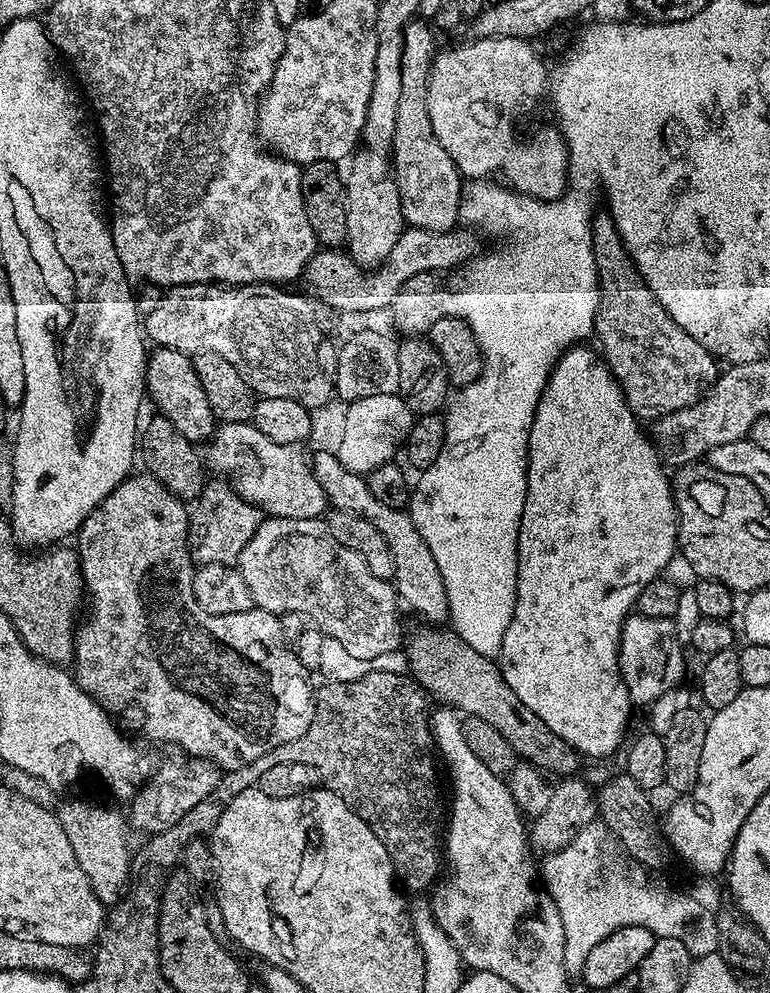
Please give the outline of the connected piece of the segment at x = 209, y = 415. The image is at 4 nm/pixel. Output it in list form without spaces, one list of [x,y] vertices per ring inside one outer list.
[[[157,347],[148,357],[144,387],[147,399],[156,403],[155,411],[165,416],[186,438],[193,442],[207,442],[218,427],[218,421],[210,401],[206,399],[206,390],[202,390],[202,382],[198,382],[198,374],[193,357],[176,348]]]

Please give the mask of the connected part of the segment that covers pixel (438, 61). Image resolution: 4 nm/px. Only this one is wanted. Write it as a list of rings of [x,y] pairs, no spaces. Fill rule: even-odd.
[[[523,36],[472,38],[469,41],[469,44],[452,48],[449,52],[437,51],[436,59],[432,61],[426,106],[430,114],[430,126],[434,126],[434,138],[442,142],[442,150],[450,154],[461,177],[474,180],[499,178],[513,192],[533,196],[536,200],[557,200],[570,184],[568,145],[564,143],[559,127],[544,128],[534,133],[529,140],[516,140],[512,133],[512,108],[543,97],[550,78],[549,71],[546,68],[544,70],[539,54]]]

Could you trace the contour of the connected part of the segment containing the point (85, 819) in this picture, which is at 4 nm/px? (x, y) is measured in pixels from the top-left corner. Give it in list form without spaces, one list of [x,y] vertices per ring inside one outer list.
[[[68,800],[58,815],[70,846],[74,846],[74,858],[82,866],[82,874],[90,878],[92,889],[105,906],[117,904],[130,884],[132,856],[128,852],[129,825],[112,808],[103,808],[100,804],[87,804],[84,800]]]

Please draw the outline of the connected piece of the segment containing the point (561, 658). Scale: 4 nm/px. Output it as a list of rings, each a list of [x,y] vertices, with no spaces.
[[[577,346],[560,355],[560,361],[552,367],[550,378],[542,390],[542,398],[538,402],[534,422],[530,426],[526,502],[518,530],[516,605],[510,618],[510,626],[506,626],[502,650],[498,657],[502,678],[506,678],[506,686],[510,686],[510,690],[514,690],[518,698],[522,698],[522,706],[534,710],[534,714],[542,718],[542,722],[550,726],[550,730],[554,730],[558,738],[565,740],[571,748],[585,757],[610,755],[624,736],[624,727],[628,724],[628,715],[634,711],[634,705],[620,673],[620,631],[624,628],[625,620],[633,615],[638,594],[642,594],[642,590],[646,590],[650,582],[661,579],[663,572],[660,571],[671,562],[672,555],[677,555],[678,552],[676,503],[672,497],[669,473],[664,473],[664,468],[660,465],[661,453],[650,439],[649,433],[640,429],[641,421],[628,409],[626,398],[608,365],[595,351],[593,352],[588,346]]]

